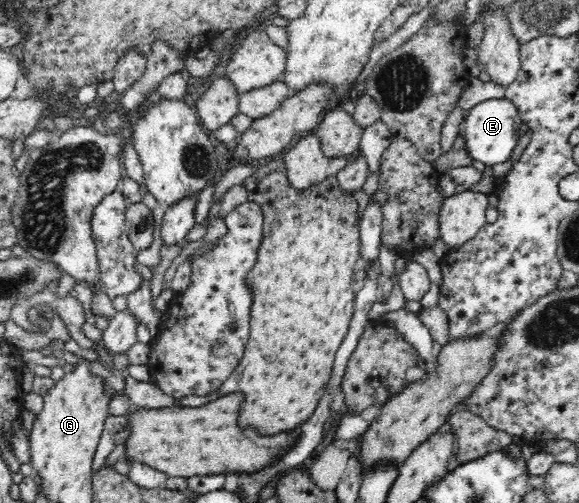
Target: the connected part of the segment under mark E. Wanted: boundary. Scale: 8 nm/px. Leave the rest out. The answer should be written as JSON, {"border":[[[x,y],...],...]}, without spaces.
{"border":[[[490,98],[466,112],[459,134],[464,137],[466,149],[473,160],[480,160],[484,166],[492,167],[510,159],[510,154],[520,138],[522,122],[518,108],[509,99]]]}

